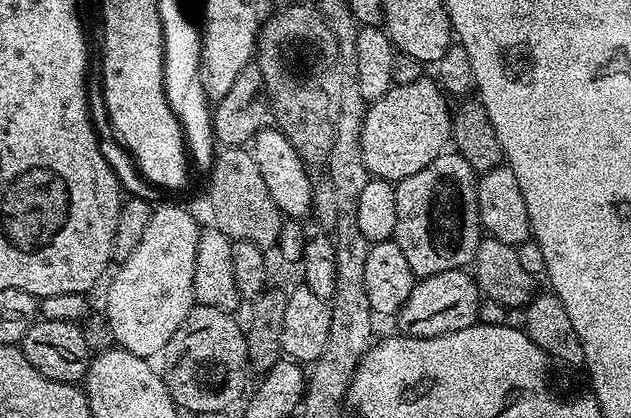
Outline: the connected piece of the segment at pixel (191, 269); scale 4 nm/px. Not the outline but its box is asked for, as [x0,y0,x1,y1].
[104,206,202,357]

